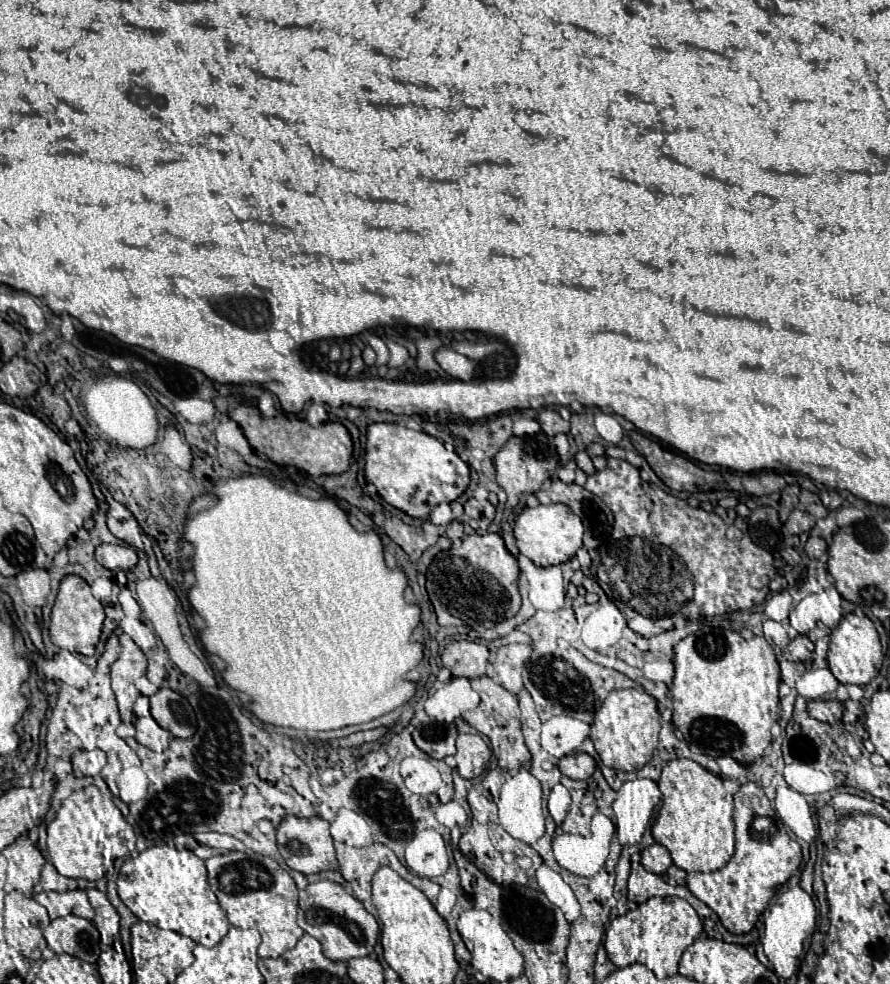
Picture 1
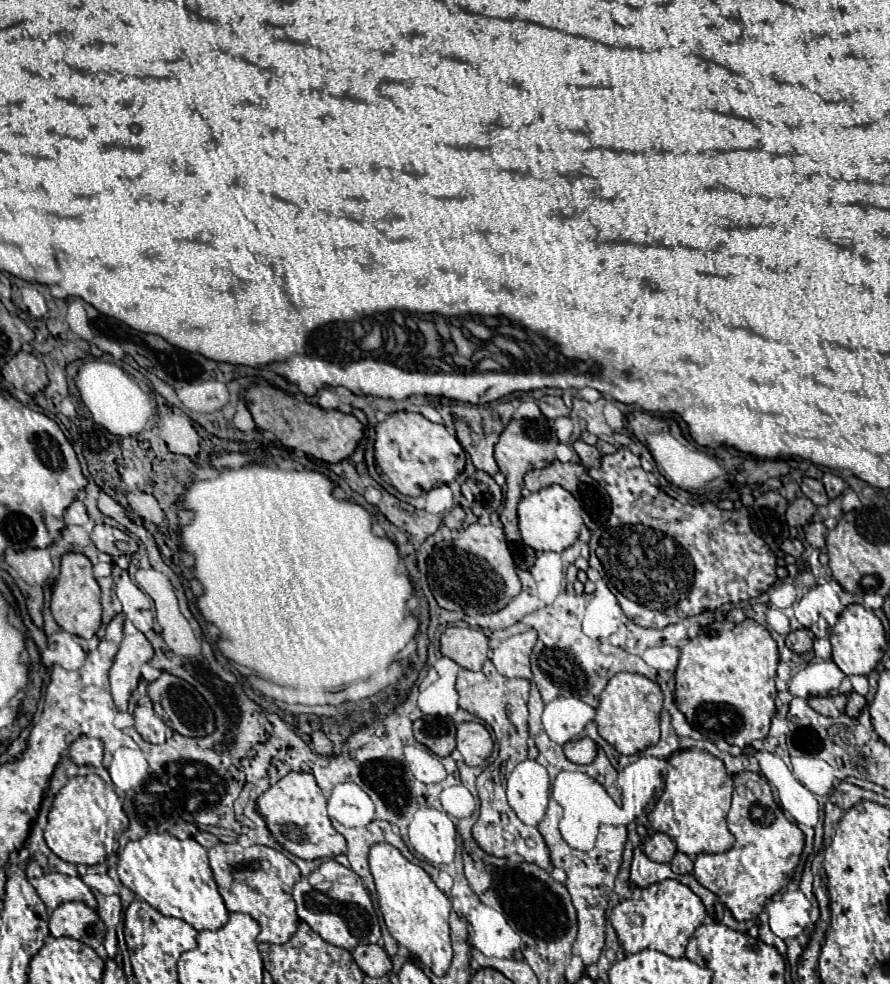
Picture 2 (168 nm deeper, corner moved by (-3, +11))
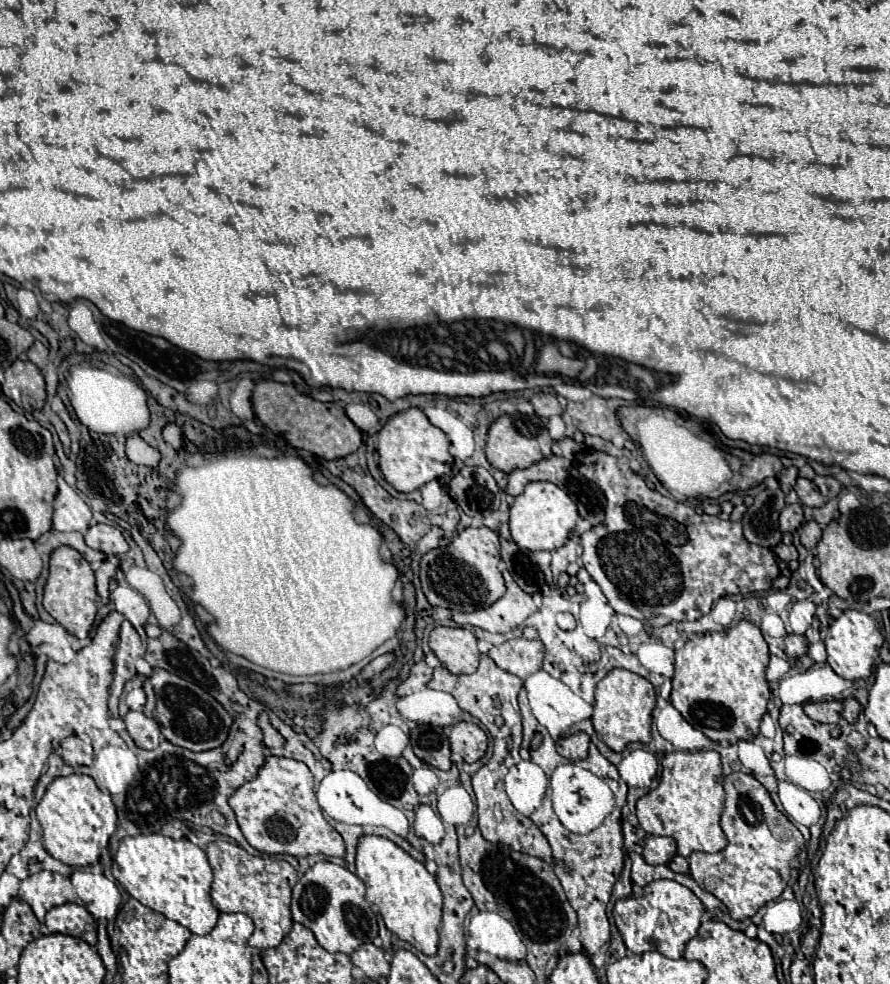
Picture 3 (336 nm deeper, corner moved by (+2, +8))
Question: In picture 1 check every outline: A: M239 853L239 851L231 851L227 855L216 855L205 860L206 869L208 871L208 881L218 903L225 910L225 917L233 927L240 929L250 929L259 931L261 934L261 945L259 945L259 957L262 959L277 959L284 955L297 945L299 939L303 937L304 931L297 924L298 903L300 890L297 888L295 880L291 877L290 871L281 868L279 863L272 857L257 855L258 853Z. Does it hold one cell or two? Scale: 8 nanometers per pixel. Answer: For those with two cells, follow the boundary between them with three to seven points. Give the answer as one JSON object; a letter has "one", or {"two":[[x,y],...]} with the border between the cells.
{"A":"one"}

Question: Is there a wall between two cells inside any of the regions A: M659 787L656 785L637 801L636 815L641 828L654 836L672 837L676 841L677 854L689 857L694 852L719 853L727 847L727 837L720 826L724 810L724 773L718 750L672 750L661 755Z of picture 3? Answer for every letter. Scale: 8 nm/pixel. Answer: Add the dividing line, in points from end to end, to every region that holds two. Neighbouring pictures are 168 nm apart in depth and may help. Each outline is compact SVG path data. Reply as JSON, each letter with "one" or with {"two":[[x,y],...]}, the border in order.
{"A":"one"}

